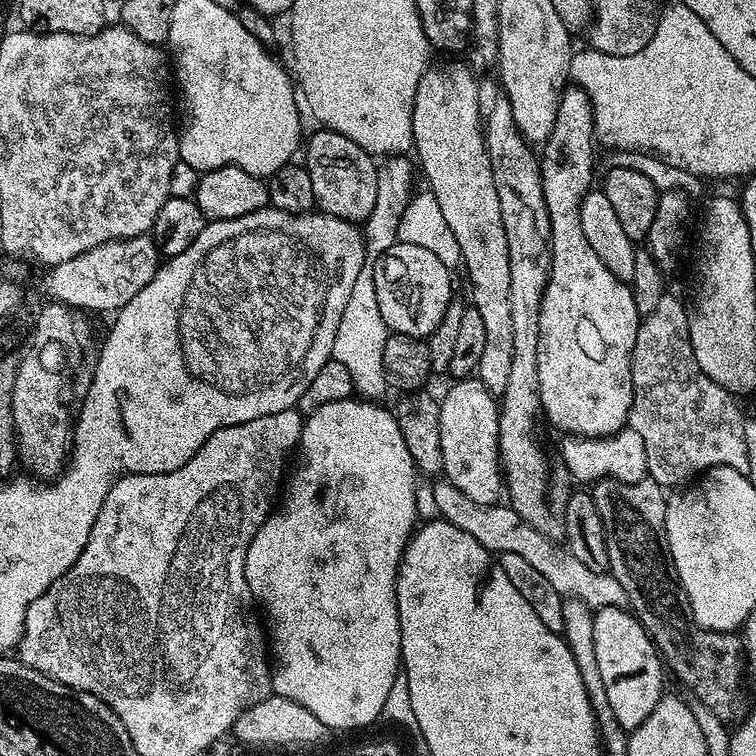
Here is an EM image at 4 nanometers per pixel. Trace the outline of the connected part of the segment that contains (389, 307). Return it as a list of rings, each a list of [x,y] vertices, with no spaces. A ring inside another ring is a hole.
[[[396,243],[390,246],[381,256],[375,257],[372,264],[374,270],[374,290],[378,294],[378,310],[382,310],[382,322],[386,322],[389,333],[410,334],[426,338],[442,322],[446,310],[452,305],[452,275],[450,269],[442,263],[430,250],[422,250],[422,246]]]

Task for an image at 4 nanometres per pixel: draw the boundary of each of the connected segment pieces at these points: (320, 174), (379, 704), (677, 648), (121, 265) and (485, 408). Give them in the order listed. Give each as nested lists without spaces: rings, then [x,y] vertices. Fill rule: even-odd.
[[[318,131],[320,132],[314,133],[309,140],[307,137],[302,157],[302,163],[310,174],[310,186],[314,186],[316,208],[325,216],[353,222],[367,220],[374,210],[374,202],[378,199],[377,161],[362,146],[356,145],[341,133]]]
[[[349,398],[330,402],[318,410],[307,413],[304,429],[300,431],[298,457],[300,461],[296,469],[291,469],[282,492],[282,499],[272,515],[262,522],[258,534],[254,534],[254,542],[250,542],[250,550],[246,550],[246,582],[250,586],[255,603],[269,612],[266,616],[266,636],[270,641],[270,667],[272,669],[272,691],[282,698],[290,698],[290,702],[298,702],[298,706],[306,706],[314,718],[324,723],[325,729],[332,728],[364,728],[377,719],[381,719],[386,697],[390,694],[390,686],[394,686],[397,676],[401,675],[400,619],[398,618],[398,602],[396,601],[396,575],[400,569],[400,560],[404,557],[404,548],[412,538],[417,527],[416,520],[416,480],[418,473],[416,463],[410,458],[410,450],[406,450],[406,442],[402,438],[400,424],[396,421],[395,411],[386,409],[380,402],[368,398]]]
[[[645,478],[638,482],[597,480],[591,485],[590,491],[594,506],[598,506],[598,514],[604,523],[610,554],[608,571],[614,578],[618,578],[618,582],[622,582],[622,590],[626,590],[628,608],[639,618],[640,625],[648,632],[648,637],[656,643],[656,651],[660,653],[667,669],[671,673],[673,671],[697,696],[695,699],[699,703],[706,705],[721,720],[732,722],[736,715],[739,717],[745,711],[744,704],[740,701],[740,691],[744,688],[744,676],[746,677],[744,642],[736,632],[707,632],[694,618],[686,590],[682,590],[680,585],[666,538],[668,501],[665,489],[650,478]]]
[[[149,235],[111,240],[92,247],[66,262],[53,265],[44,278],[48,298],[82,312],[117,312],[142,290],[156,273],[160,255],[156,241]]]
[[[460,378],[440,400],[443,475],[466,498],[479,504],[501,503],[506,485],[500,462],[500,406],[477,378]]]

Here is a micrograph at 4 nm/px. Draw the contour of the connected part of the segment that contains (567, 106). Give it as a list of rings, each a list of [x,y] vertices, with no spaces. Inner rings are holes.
[[[579,86],[565,87],[560,93],[558,102],[558,114],[556,115],[556,125],[550,134],[550,138],[542,145],[542,155],[540,161],[540,177],[542,178],[542,192],[546,198],[546,210],[550,214],[552,223],[552,265],[548,275],[548,285],[542,298],[540,307],[540,317],[538,318],[538,392],[540,394],[540,407],[543,415],[548,415],[548,420],[556,428],[561,428],[561,433],[571,434],[573,436],[612,436],[615,432],[620,431],[628,422],[630,406],[632,405],[632,351],[634,342],[638,338],[640,329],[641,314],[638,306],[632,297],[632,289],[625,281],[619,280],[610,270],[606,270],[606,265],[598,254],[594,254],[594,249],[590,246],[590,241],[586,234],[582,234],[582,202],[584,196],[593,187],[592,184],[592,144],[596,127],[592,124],[592,103],[590,98],[585,94],[584,89]]]

